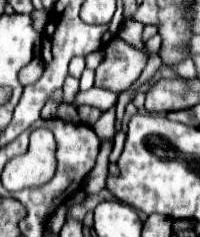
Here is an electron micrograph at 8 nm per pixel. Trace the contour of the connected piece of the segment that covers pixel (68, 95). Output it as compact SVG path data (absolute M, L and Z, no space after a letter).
M68 75L68 77L66 77L66 83L64 83L64 103L66 103L66 105L72 105L78 93L80 93L80 83L78 83L78 79L74 79L74 77Z

